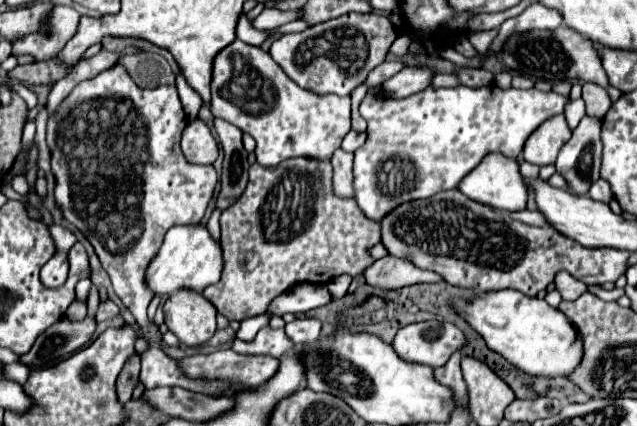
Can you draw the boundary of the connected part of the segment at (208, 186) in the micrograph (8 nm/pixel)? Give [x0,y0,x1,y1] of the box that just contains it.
[48,64,250,396]

